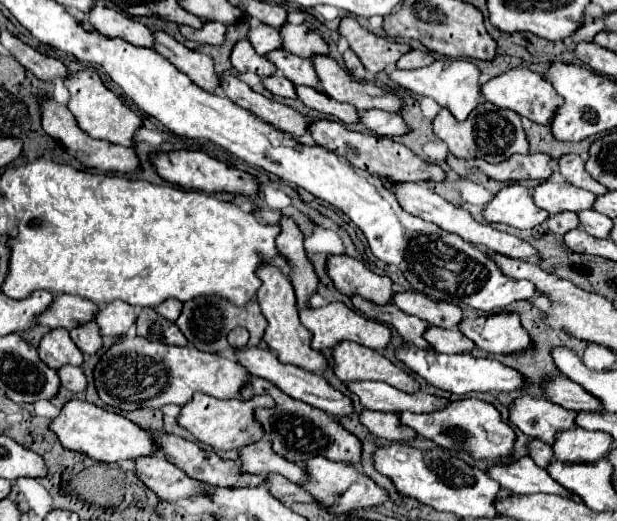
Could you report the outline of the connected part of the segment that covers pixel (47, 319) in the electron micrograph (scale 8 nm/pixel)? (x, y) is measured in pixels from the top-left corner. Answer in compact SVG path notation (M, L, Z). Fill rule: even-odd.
M58 295L52 307L44 315L40 315L40 325L46 325L50 329L62 327L62 329L72 331L78 325L94 321L98 309L100 307L88 299L80 299L72 295Z

